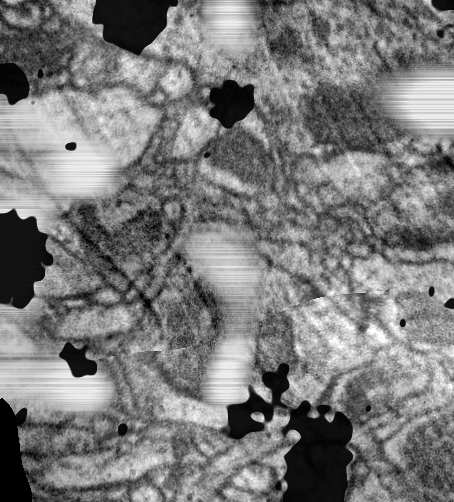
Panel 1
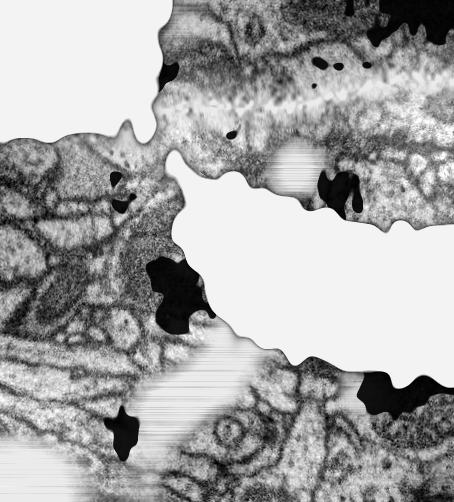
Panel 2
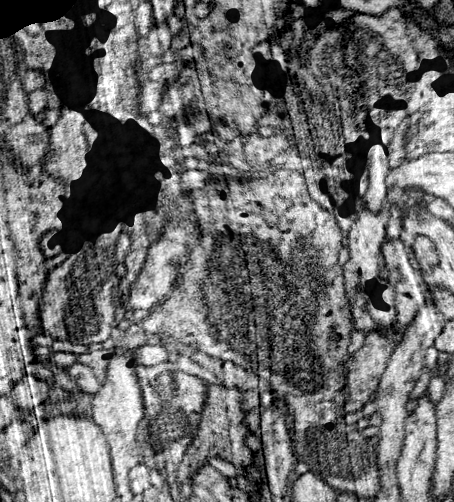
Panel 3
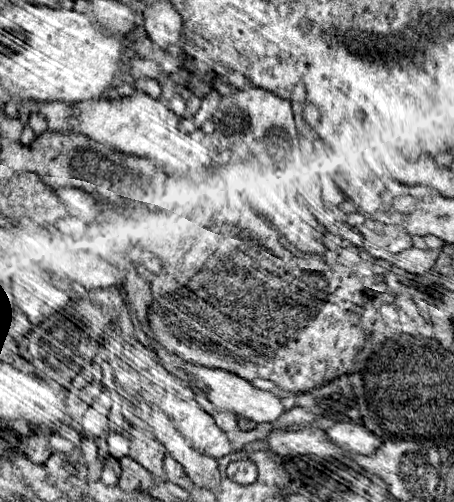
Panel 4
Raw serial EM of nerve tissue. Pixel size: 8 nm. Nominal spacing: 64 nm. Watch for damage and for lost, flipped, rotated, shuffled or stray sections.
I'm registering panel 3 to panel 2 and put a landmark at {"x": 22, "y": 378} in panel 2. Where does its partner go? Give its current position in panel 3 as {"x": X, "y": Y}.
{"x": 418, "y": 449}

